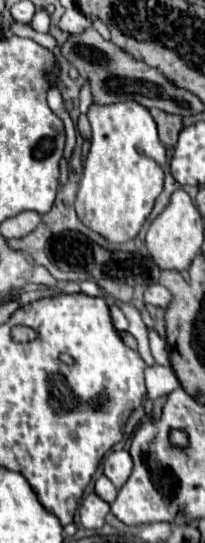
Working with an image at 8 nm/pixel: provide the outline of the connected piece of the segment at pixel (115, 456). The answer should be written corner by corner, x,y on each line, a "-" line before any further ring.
112,450
104,458
104,474
110,478
110,482
116,488
124,486
130,472
132,472
132,458
130,458
128,450

